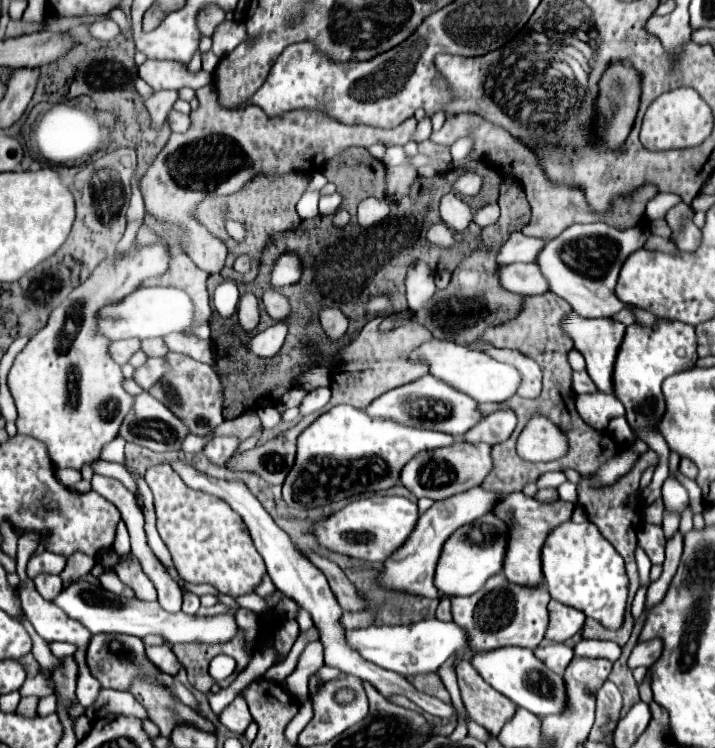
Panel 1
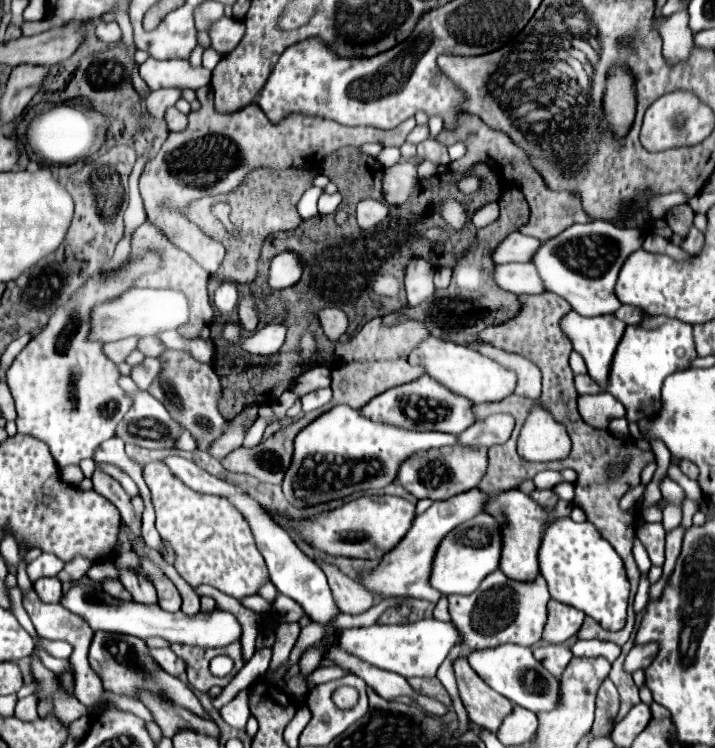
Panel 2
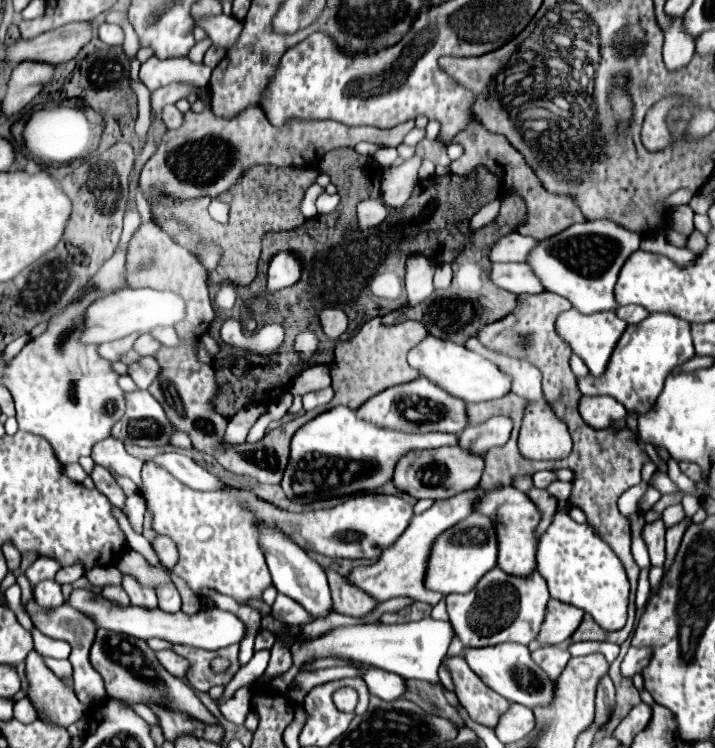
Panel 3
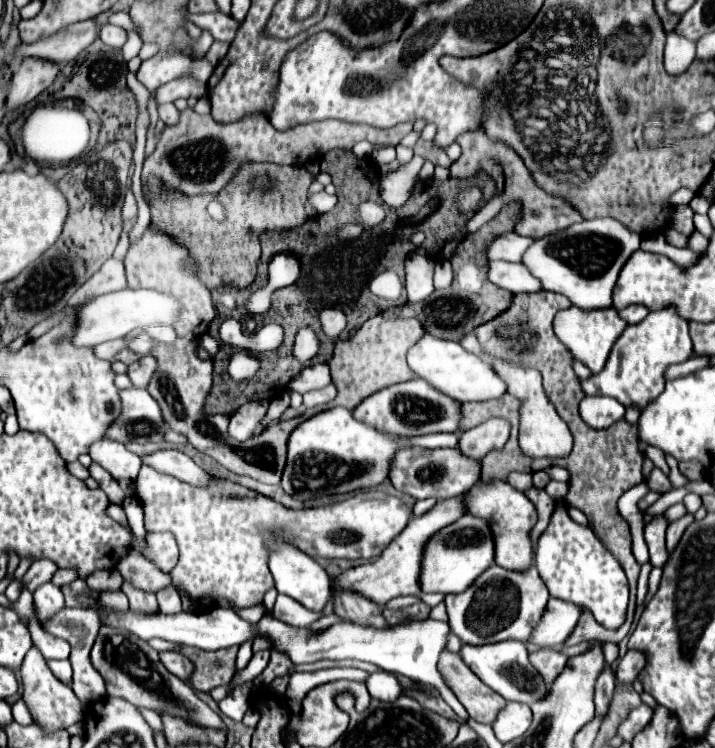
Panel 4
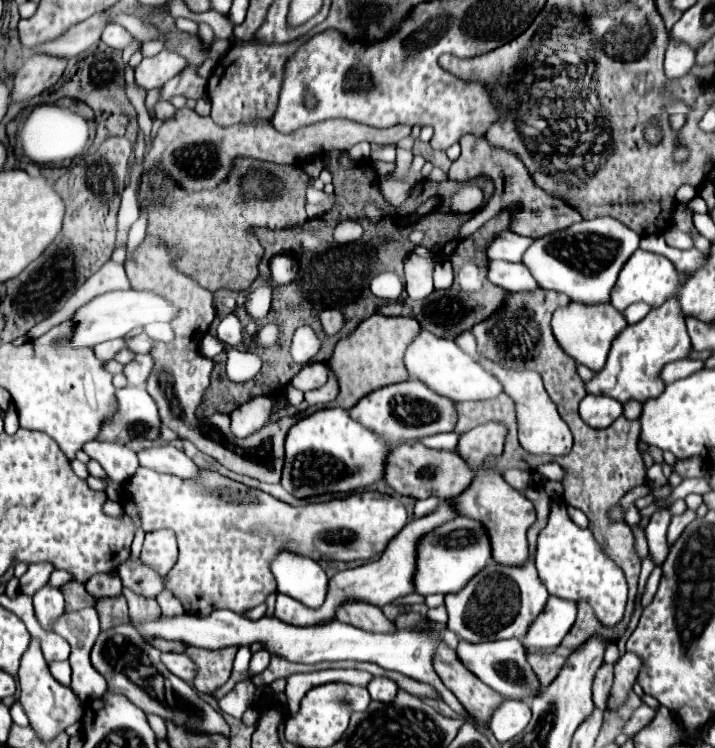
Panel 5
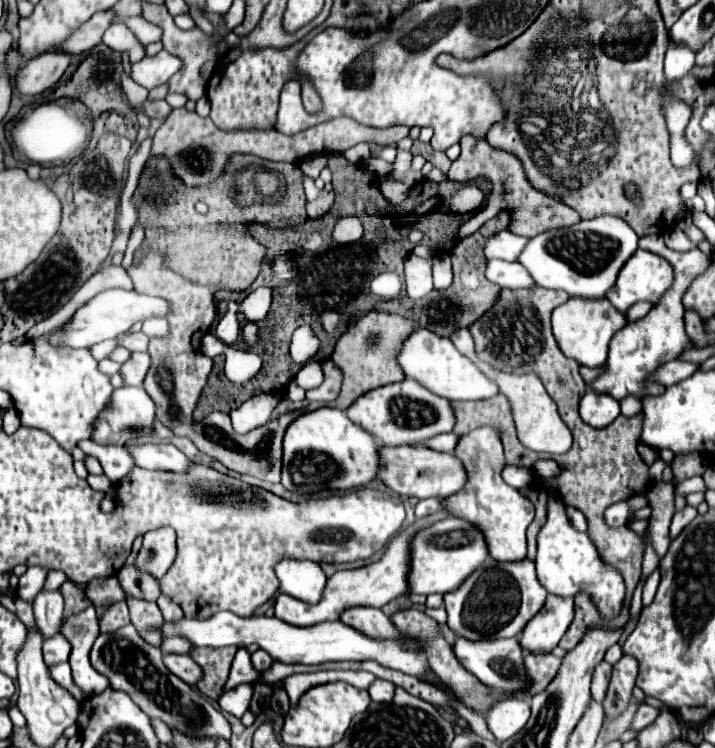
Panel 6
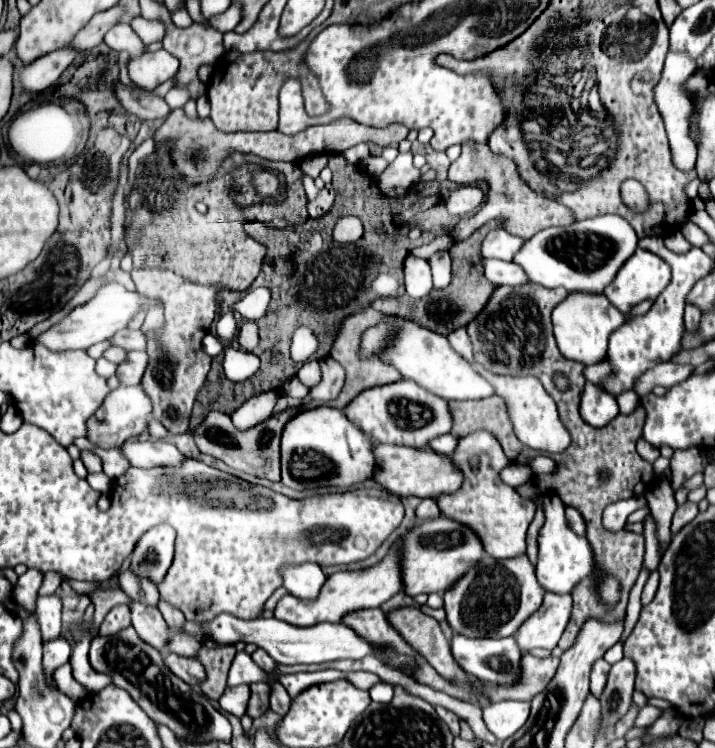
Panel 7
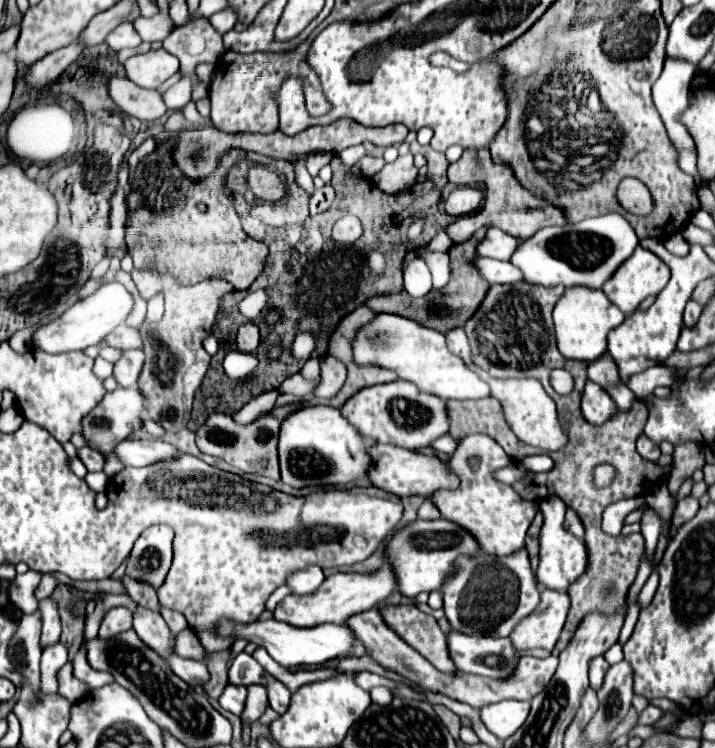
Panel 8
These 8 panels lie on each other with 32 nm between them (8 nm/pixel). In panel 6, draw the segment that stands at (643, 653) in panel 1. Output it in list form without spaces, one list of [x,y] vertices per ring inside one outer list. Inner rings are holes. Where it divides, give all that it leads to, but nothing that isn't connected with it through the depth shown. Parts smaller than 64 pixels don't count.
[[[624,654],[614,664],[610,688],[604,698],[604,712],[608,718],[616,718],[628,706],[628,700],[634,688],[634,680],[636,680],[636,672],[638,672],[638,660],[634,656]]]

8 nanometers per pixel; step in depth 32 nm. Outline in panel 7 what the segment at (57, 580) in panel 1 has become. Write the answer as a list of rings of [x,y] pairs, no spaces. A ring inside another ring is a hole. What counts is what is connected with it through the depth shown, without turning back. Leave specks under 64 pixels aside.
[[[48,594],[48,596],[38,596],[36,600],[36,610],[34,616],[40,624],[42,640],[52,640],[60,636],[62,630],[62,600],[58,594]]]

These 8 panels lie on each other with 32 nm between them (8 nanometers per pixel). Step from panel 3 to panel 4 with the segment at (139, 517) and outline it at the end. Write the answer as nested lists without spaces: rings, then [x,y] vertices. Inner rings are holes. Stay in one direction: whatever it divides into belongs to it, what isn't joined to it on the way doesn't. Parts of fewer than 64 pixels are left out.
[[[132,495],[125,498],[122,506],[133,533],[138,538],[144,538],[147,532],[144,528],[144,512],[141,503],[135,495]]]

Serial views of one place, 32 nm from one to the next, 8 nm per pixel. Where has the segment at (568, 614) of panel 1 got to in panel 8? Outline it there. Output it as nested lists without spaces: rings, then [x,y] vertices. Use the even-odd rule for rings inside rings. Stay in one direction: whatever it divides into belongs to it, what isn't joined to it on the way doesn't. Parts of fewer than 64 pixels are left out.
[[[542,590],[538,608],[526,616],[510,634],[518,650],[546,648],[554,650],[558,636],[566,624],[570,608],[570,596],[554,590]]]

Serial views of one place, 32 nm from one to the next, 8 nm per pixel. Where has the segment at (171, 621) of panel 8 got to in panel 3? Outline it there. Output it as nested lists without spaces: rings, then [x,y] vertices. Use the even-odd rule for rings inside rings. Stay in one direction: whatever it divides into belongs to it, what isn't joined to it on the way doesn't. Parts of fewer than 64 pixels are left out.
[[[160,584],[158,592],[158,606],[162,610],[180,610],[180,594],[174,584]]]

